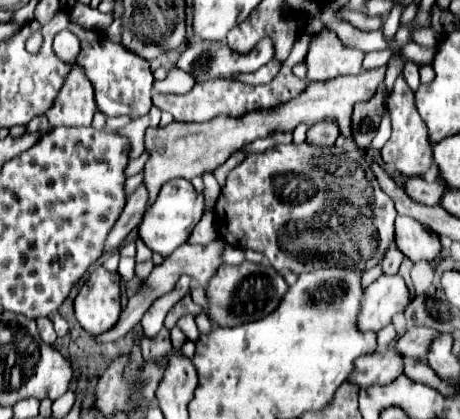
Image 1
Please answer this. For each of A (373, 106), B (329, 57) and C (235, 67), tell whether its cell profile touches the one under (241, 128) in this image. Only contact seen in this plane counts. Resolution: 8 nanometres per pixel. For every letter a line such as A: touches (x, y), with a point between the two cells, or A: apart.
A: touches (354, 106)
B: touches (335, 77)
C: apart

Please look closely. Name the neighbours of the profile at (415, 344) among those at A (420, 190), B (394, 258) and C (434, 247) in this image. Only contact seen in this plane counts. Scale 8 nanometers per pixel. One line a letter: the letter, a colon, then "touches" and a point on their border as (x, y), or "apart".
A: apart
B: apart
C: apart

